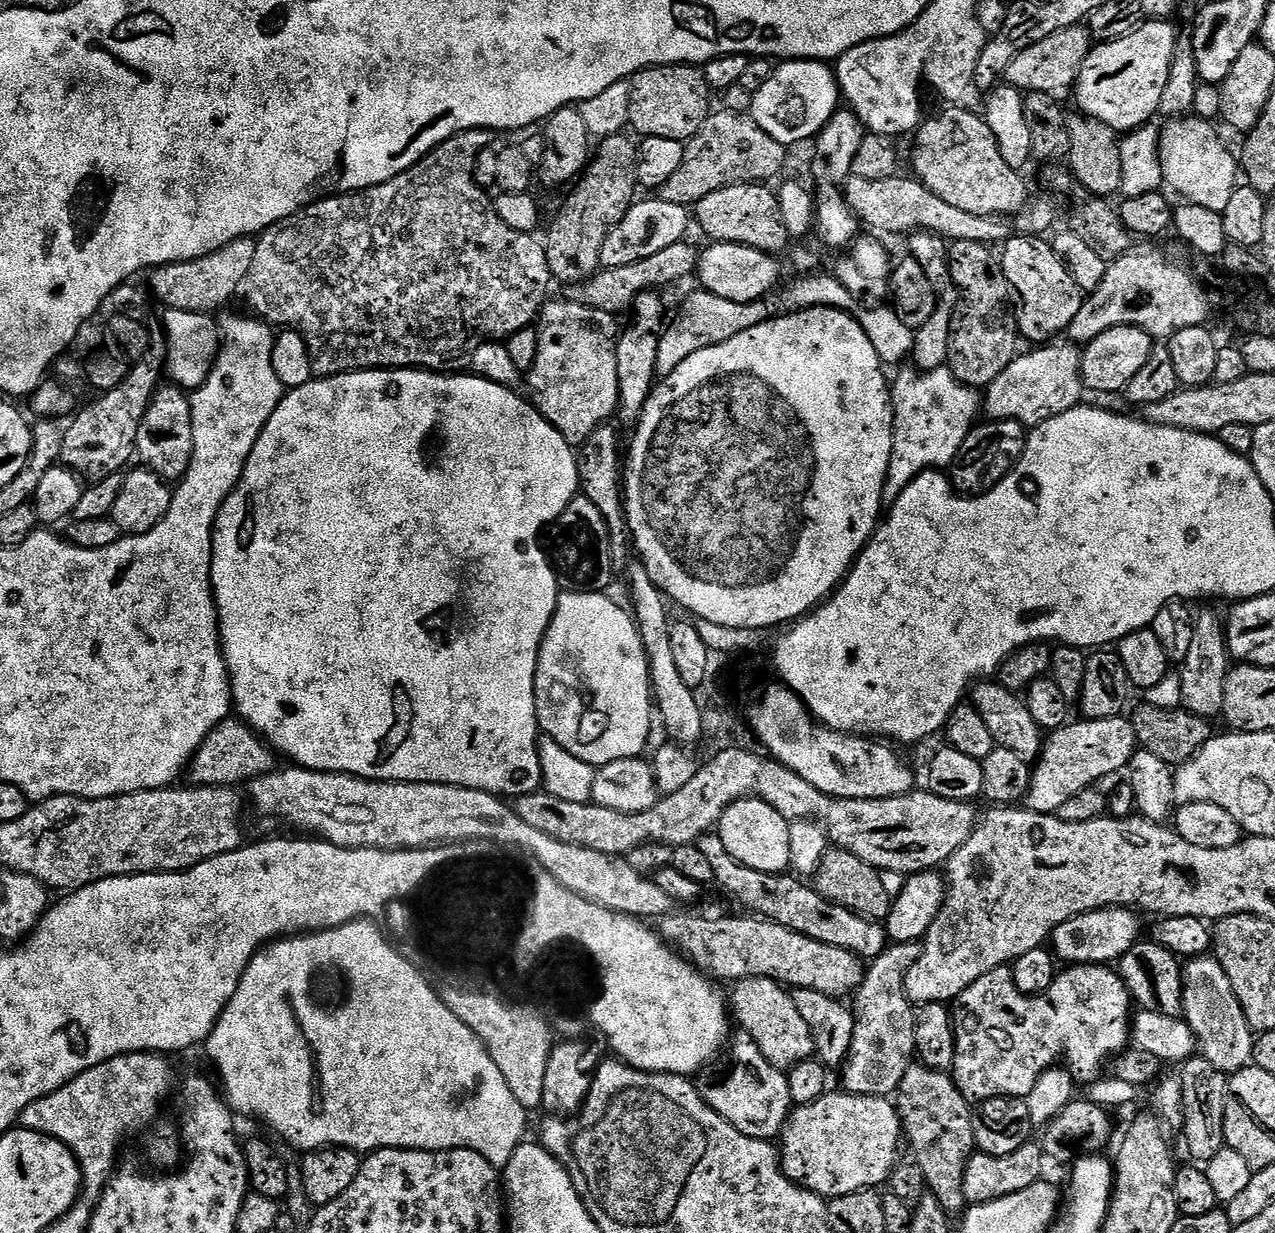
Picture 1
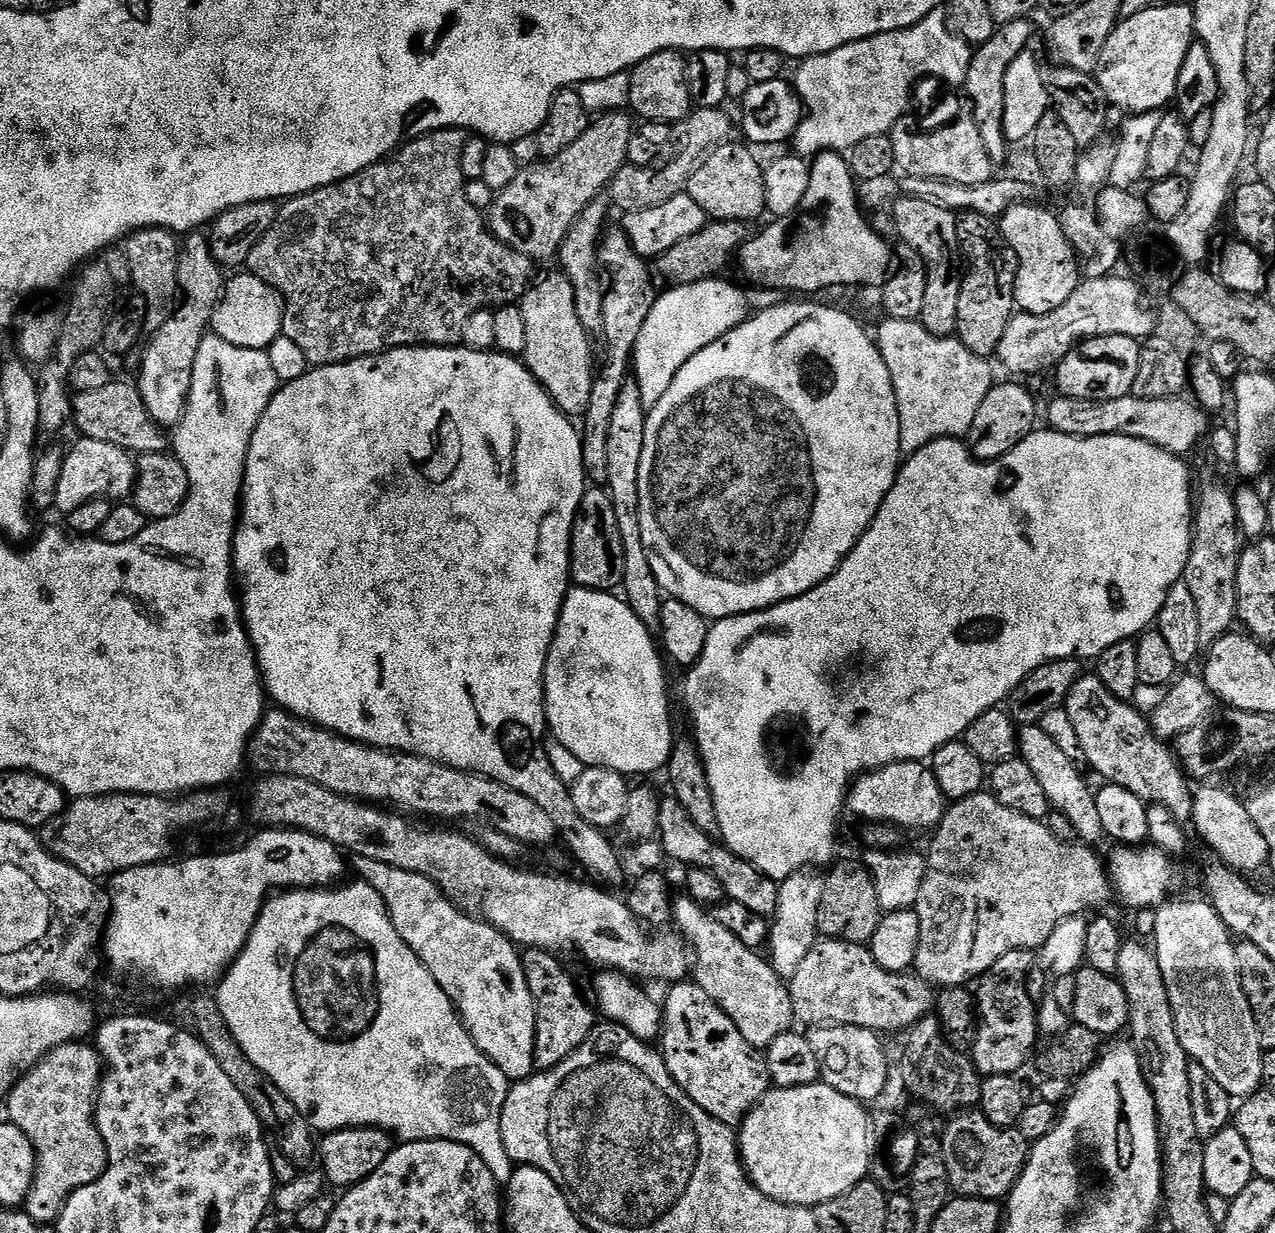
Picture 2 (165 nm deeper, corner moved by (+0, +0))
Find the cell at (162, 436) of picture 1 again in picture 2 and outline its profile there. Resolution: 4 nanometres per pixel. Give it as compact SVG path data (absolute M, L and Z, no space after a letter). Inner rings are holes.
M192 234L183 241L178 262L179 304L176 313L162 326L162 330L151 333L152 341L144 352L144 361L140 364L138 387L150 418L165 430L172 430L184 419L188 405L188 391L194 374L194 358L204 337L209 335L214 324L216 308L224 294L225 273L216 259L212 257L212 245L207 235Z

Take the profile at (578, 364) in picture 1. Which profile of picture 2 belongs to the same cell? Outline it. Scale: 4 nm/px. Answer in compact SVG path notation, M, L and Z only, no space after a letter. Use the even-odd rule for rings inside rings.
M559 270L544 272L535 277L528 285L527 292L519 301L518 307L522 310L522 318L526 322L526 346L522 363L528 367L530 374L550 394L550 398L560 408L560 411L569 418L583 417L586 406L590 406L590 390L594 386L598 375L597 369L592 368L592 344L588 332L578 322L578 310L574 310L574 286Z

